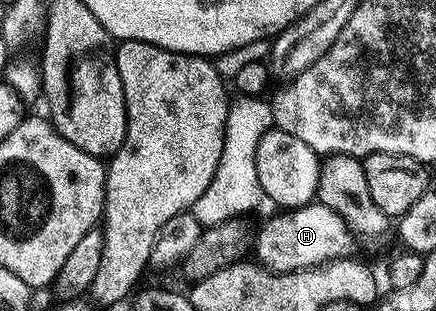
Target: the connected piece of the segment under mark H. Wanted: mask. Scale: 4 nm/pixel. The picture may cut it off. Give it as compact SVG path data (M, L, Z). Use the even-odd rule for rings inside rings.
M313 203L304 205L301 209L289 209L277 212L277 214L277 217L270 218L261 227L260 234L256 237L255 260L265 269L270 269L273 273L293 273L299 269L309 269L315 265L325 265L328 261L338 261L353 252L351 250L351 243L354 240L353 234L340 216L334 211L330 211L330 207Z

